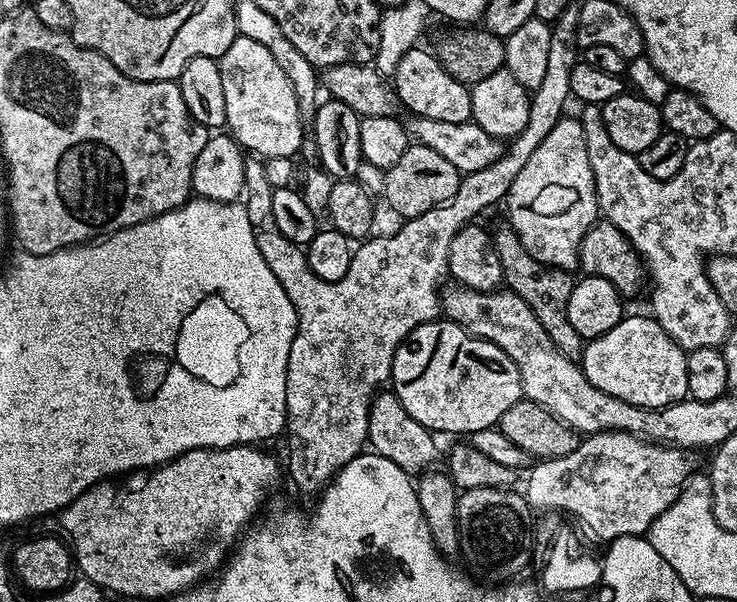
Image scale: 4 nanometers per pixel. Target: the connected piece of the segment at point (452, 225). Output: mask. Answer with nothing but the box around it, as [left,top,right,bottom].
[242,2,580,498]

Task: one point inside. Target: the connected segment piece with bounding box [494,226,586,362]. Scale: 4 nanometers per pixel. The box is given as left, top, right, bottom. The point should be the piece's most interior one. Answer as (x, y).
(546, 290)

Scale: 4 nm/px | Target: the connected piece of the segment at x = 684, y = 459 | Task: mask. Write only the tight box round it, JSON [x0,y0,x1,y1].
[527,432,690,542]

